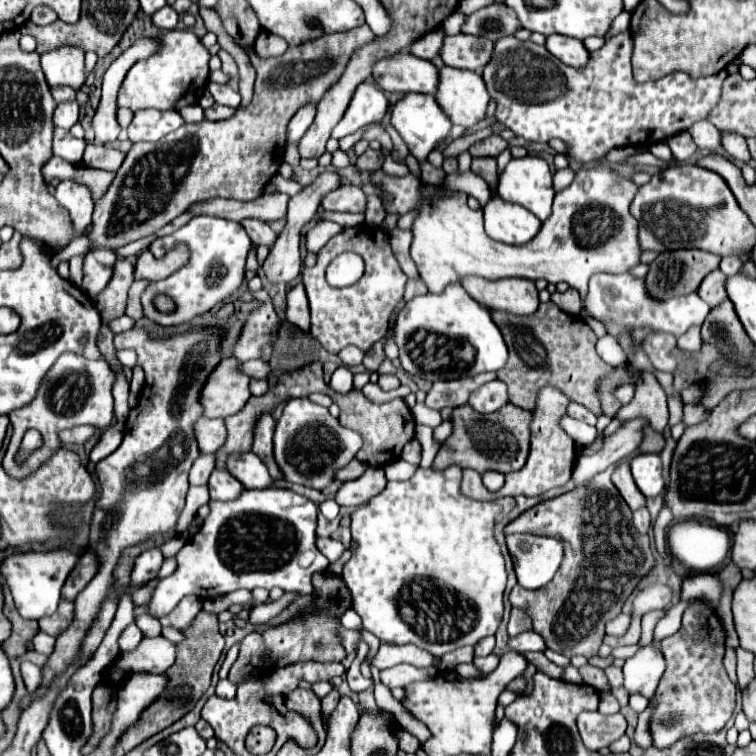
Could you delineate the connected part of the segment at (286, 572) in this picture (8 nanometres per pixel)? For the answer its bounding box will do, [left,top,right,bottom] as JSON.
[146,488,328,618]

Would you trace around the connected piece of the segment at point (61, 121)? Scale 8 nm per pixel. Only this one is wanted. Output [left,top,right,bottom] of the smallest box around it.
[54,100,80,128]

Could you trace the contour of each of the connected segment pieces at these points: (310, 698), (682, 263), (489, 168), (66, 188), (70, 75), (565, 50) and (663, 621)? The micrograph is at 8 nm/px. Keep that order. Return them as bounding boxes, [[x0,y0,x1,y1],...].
[[286,688,326,746],[644,250,720,302],[472,156,498,190],[54,180,94,232],[40,46,86,86],[546,34,590,68],[656,602,688,636]]

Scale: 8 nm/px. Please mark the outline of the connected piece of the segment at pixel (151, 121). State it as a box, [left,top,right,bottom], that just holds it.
[128,110,184,142]

